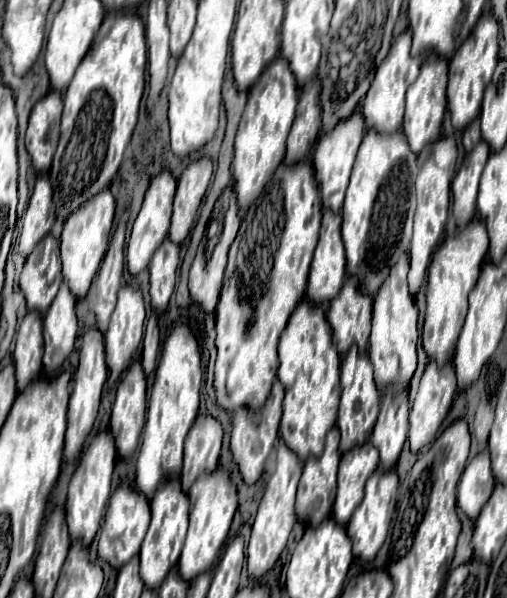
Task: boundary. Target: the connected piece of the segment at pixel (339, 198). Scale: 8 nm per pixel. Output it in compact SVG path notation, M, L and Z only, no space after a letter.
M356 109L348 119L336 123L336 127L332 131L322 133L320 139L318 139L318 143L316 143L314 171L316 171L316 179L320 183L322 203L324 203L324 207L332 209L334 213L338 213L342 209L342 201L344 201L344 193L346 193L346 187L348 187L352 163L354 163L354 157L356 157L356 151L358 151L358 145L360 145L364 133L366 133L364 117Z

